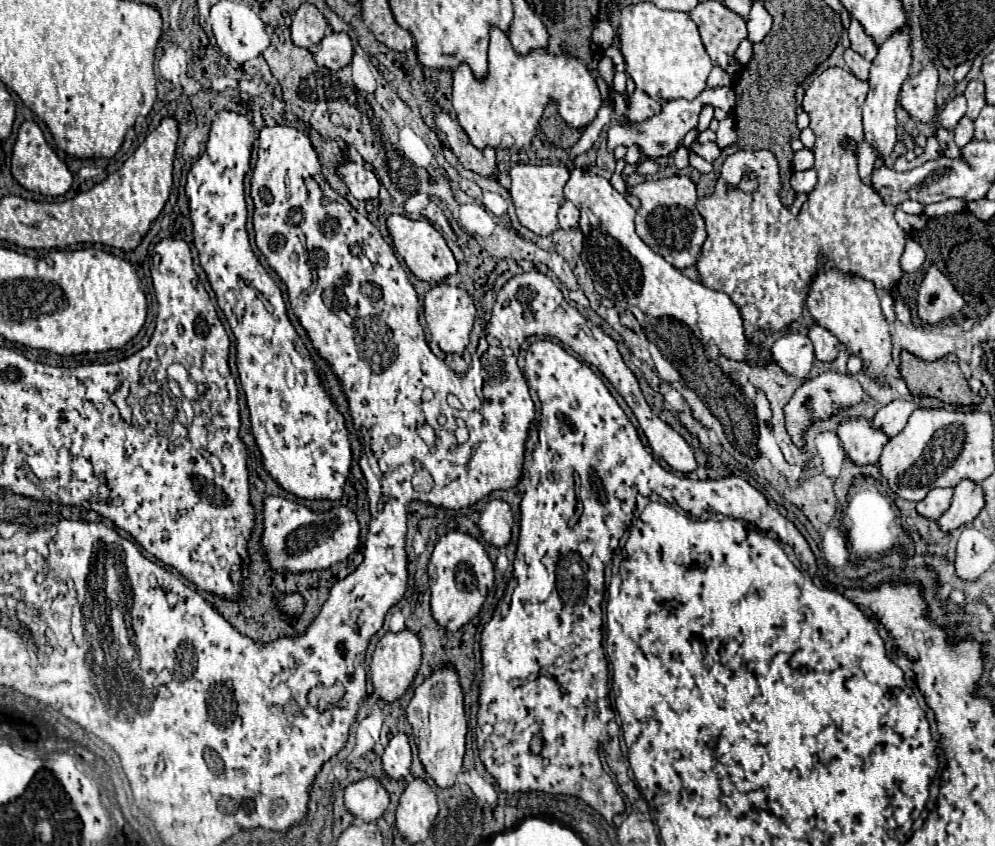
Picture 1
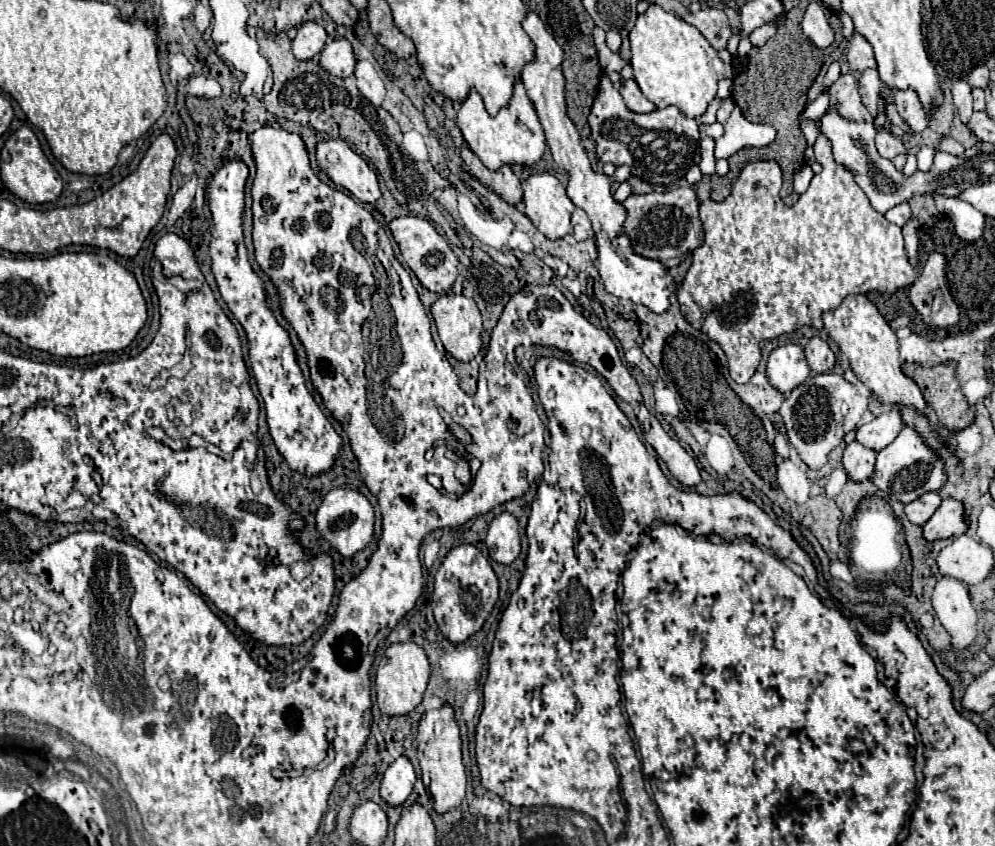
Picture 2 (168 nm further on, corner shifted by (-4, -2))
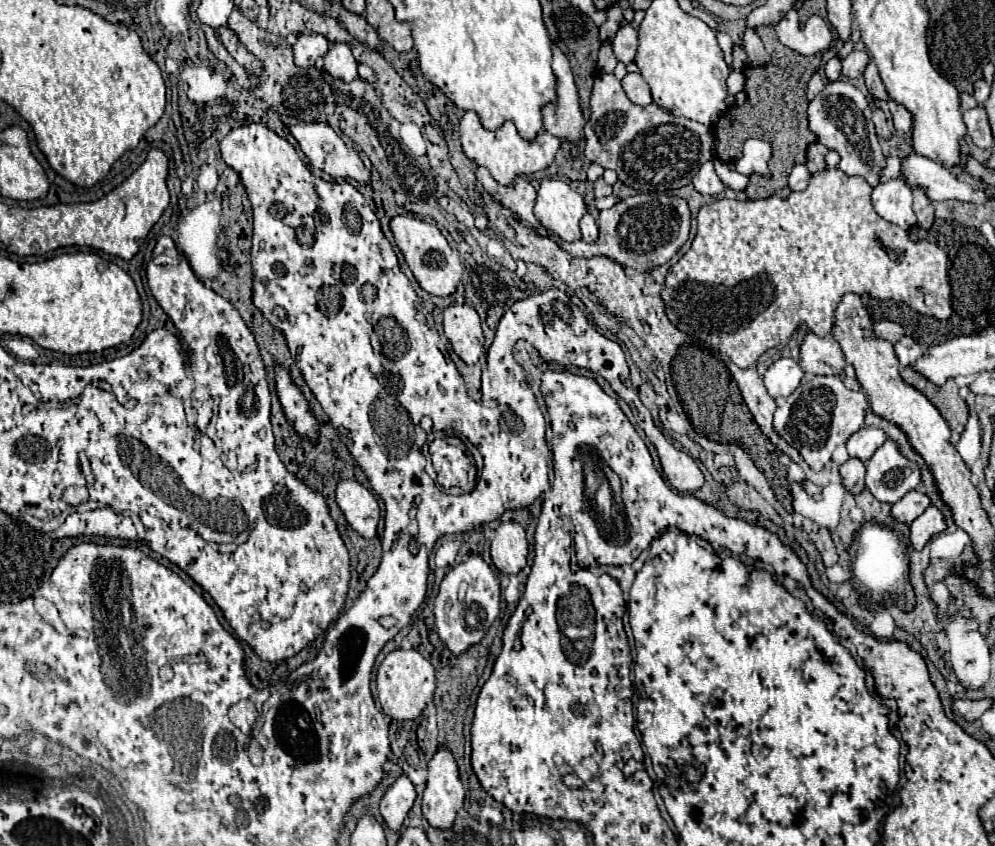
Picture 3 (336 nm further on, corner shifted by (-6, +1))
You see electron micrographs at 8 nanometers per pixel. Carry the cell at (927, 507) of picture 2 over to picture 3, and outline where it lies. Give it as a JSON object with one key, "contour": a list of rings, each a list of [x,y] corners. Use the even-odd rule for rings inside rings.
{"contour":[[[910,491],[902,497],[902,501],[892,505],[890,517],[898,523],[910,525],[918,515],[922,515],[926,511],[928,505],[930,505],[930,499],[922,491]]]}

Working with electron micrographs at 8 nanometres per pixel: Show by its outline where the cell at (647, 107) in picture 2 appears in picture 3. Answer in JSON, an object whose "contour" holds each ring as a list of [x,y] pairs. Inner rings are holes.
{"contour":[[[626,73],[626,77],[622,79],[622,87],[624,87],[624,91],[632,103],[642,105],[642,107],[652,103],[650,87],[640,73]]]}

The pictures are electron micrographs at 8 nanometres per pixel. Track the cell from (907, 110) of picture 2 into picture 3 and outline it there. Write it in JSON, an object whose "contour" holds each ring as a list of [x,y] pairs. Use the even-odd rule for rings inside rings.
{"contour":[[[888,101],[888,107],[890,107],[890,113],[892,113],[892,121],[894,121],[896,131],[908,133],[908,131],[910,131],[910,125],[912,125],[912,121],[910,121],[910,111],[902,109],[902,105],[898,105],[898,103],[894,103],[894,101]]]}

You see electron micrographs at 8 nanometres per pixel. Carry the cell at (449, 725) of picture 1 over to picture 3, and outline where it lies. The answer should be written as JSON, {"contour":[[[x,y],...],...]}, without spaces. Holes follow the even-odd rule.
{"contour":[[[438,749],[428,763],[428,785],[422,797],[422,815],[434,829],[450,829],[464,803],[458,765],[448,749]]]}

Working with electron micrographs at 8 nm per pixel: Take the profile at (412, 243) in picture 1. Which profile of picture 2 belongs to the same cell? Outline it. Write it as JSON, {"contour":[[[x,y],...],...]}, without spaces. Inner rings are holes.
{"contour":[[[400,216],[390,222],[390,232],[400,246],[400,254],[404,262],[410,266],[410,270],[416,274],[416,278],[424,288],[436,294],[444,294],[452,288],[458,276],[458,258],[428,220],[420,216]]]}

